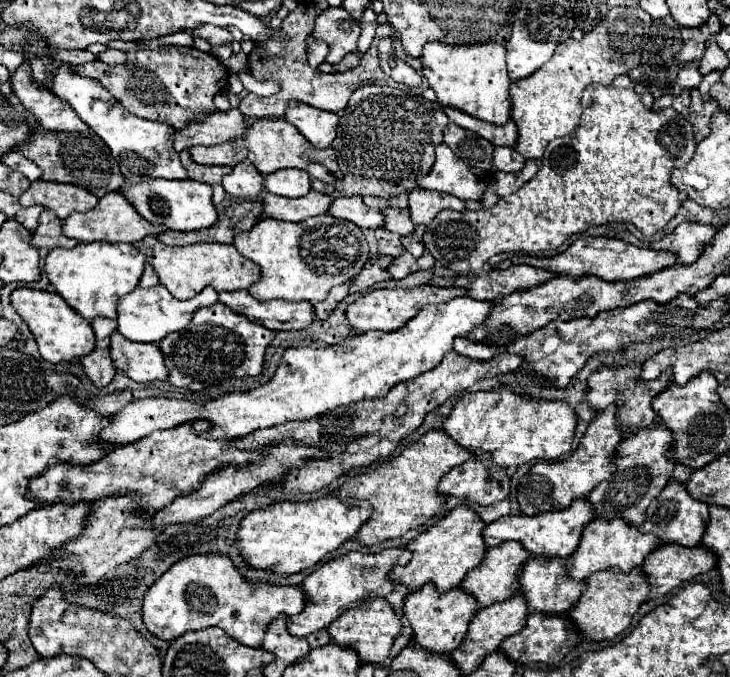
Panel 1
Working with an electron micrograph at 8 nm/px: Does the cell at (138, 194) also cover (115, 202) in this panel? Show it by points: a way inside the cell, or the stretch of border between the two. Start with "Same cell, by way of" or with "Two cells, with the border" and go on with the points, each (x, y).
Two cells, with the border (121, 190), (129, 198), (129, 201), (135, 206), (135, 209), (137, 209), (143, 219), (155, 225), (164, 225), (166, 230)

